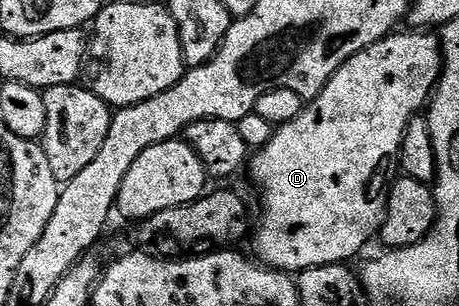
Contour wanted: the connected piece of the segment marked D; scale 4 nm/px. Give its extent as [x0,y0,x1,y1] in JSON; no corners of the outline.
[248,32,442,276]

